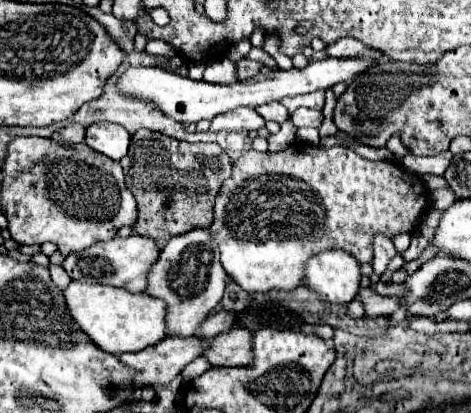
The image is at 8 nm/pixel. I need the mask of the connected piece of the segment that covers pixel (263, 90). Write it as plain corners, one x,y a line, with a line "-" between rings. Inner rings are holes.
362,56
362,58
324,58
318,62
310,62
306,68
302,70
274,70
274,72
258,72
252,78
234,82
234,84
208,84
208,82
196,82
190,80
186,76
162,70
162,68
128,68
120,80
118,80
118,88
124,94
136,96
144,102
150,102
154,106
158,106
164,114
168,114
170,118
184,122
184,124
192,124
192,122
200,122
200,120
212,120
218,114
236,110
240,106
248,106
248,108
256,108
262,106
264,102
272,102
272,100
282,100
286,96
298,96
298,94
310,94
316,90
328,90
332,86
336,86
338,82
350,84
360,72
364,72
366,68
370,68
372,64
376,64
374,58

